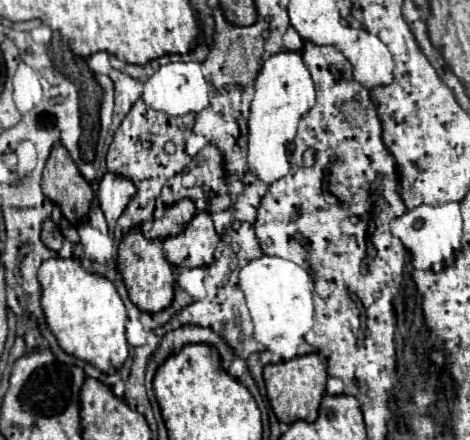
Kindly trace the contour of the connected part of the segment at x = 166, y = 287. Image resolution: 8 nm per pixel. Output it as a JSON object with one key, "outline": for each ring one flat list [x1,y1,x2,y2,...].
{"outline":[[131,230,123,236,119,244,119,258,117,258,117,270,123,276,123,282,129,292,129,300,143,312,161,312,173,302,173,288,175,288,175,276,173,268,165,258,161,240,147,240,141,230]]}

